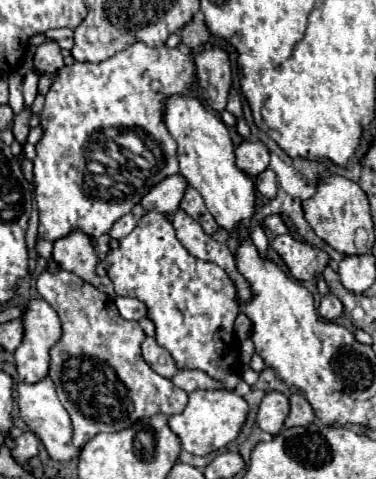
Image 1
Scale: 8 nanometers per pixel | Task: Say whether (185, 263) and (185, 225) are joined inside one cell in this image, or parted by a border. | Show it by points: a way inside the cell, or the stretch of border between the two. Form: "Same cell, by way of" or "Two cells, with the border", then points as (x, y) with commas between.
Two cells, with the border (171, 220), (176, 237), (192, 255), (195, 255), (198, 259), (215, 263), (226, 271), (228, 277), (234, 282), (237, 291), (236, 299), (238, 301)

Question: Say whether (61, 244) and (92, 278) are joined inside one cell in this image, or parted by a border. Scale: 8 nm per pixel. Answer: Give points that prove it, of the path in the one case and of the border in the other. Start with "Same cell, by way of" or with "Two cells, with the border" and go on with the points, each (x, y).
Same cell, by way of (73, 252), (82, 271)

